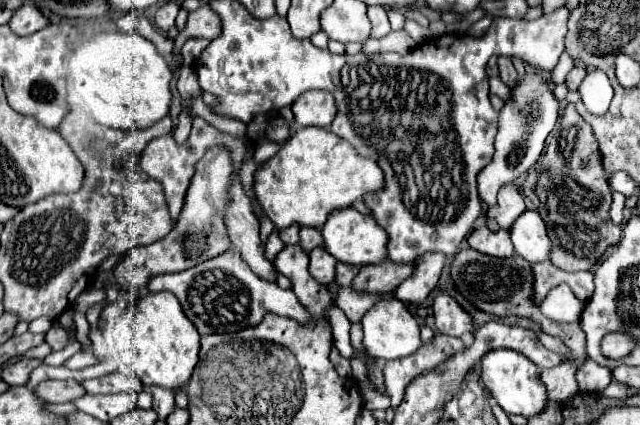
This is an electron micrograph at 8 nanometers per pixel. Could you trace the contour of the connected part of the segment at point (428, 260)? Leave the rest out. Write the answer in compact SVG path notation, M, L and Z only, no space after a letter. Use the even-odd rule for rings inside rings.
M427 252L415 258L415 272L395 290L395 298L403 304L421 304L435 288L445 260L441 252Z

